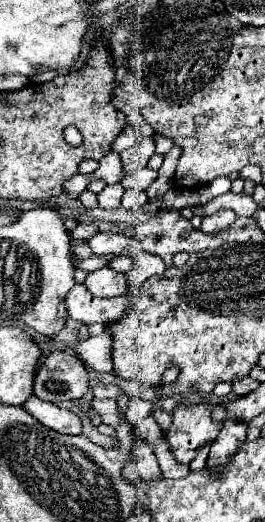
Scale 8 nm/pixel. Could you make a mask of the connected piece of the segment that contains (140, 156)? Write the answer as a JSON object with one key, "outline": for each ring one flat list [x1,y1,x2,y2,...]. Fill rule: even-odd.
{"outline":[[145,136,129,150,121,152,121,162,125,168,125,174,133,174,147,166,149,158,155,154,155,136]]}

